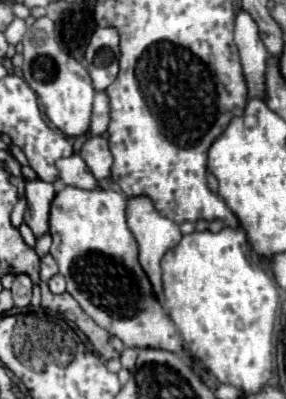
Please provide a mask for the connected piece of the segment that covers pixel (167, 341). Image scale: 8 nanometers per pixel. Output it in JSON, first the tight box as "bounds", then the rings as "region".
{"bounds":[50,186,188,356],"region":[[[66,186],[62,192],[56,194],[50,208],[50,236],[52,236],[50,254],[54,256],[60,274],[66,278],[68,294],[84,308],[84,312],[92,320],[96,320],[96,324],[100,324],[110,334],[118,336],[124,342],[124,346],[164,348],[180,356],[188,356],[188,350],[178,330],[162,310],[160,302],[152,296],[152,286],[138,264],[138,244],[126,224],[126,206],[128,198],[122,192],[102,190],[102,188],[82,190]]]}

